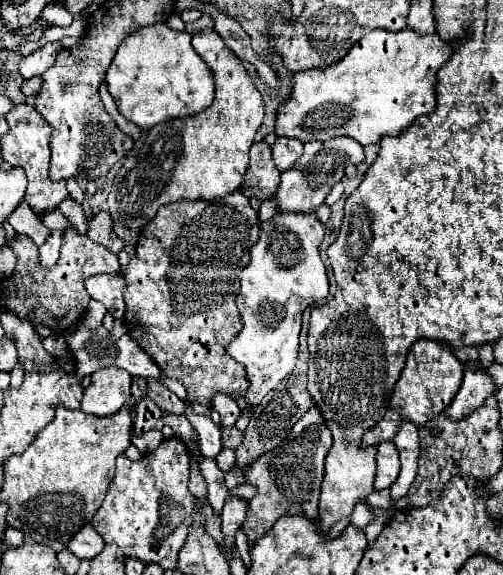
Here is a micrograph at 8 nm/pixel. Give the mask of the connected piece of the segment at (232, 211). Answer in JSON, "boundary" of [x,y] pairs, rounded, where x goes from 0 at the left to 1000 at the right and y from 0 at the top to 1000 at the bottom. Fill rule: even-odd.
{"boundary":[[[465,330],[429,348],[362,348],[330,355],[314,372],[278,400],[270,445],[250,463],[250,567],[254,581],[302,616],[314,640],[358,661],[374,678],[374,696],[417,706],[425,685],[477,685],[485,689],[485,643],[445,616],[445,602],[473,581],[481,560],[469,539],[469,508],[477,501],[473,480],[493,459],[493,435],[517,403],[513,372],[501,365],[493,344]]]}

